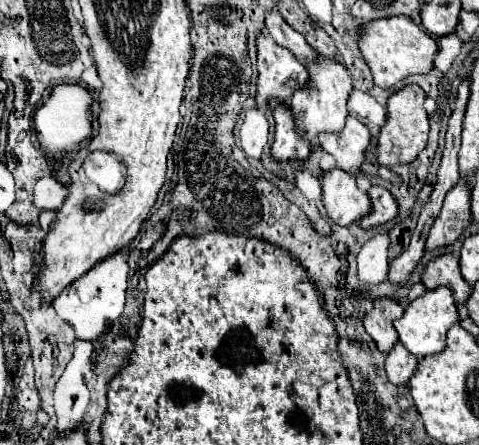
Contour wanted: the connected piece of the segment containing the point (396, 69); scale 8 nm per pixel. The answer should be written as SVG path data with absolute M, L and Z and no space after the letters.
M392 16L366 24L360 32L358 46L372 70L374 84L380 88L392 88L396 82L412 74L432 72L434 58L438 54L438 42L408 16Z

